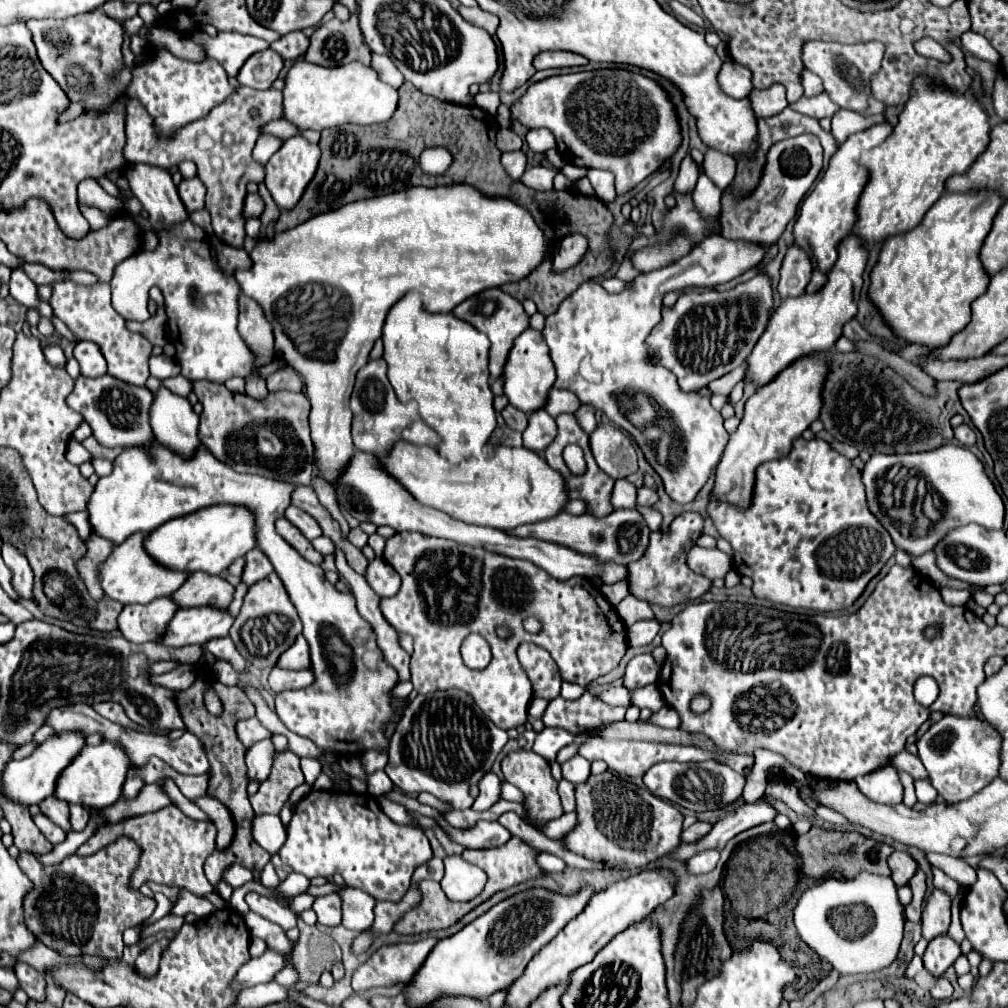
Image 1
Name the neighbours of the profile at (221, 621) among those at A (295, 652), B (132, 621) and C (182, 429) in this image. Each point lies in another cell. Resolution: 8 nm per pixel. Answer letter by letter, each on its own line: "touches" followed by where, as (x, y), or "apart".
A: apart
B: touches (168, 625)
C: apart

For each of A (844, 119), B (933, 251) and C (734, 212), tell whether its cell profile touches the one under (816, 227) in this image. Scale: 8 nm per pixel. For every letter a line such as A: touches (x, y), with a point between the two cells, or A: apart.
A: touches (858, 131)
B: apart
C: touches (801, 201)

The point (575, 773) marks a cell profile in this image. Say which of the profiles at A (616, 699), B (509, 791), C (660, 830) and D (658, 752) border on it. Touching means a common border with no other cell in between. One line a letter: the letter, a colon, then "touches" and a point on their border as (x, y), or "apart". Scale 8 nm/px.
A: apart
B: apart
C: touches (584, 781)
D: touches (584, 757)

